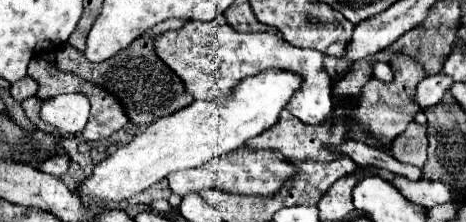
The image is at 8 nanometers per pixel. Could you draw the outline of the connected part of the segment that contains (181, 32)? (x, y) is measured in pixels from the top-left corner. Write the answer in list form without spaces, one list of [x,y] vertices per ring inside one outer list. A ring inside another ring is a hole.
[[[218,17],[208,23],[188,21],[182,29],[166,31],[164,35],[160,35],[156,39],[156,53],[182,79],[184,89],[194,99],[214,99],[214,95],[226,95],[226,91],[230,91],[230,87],[234,87],[238,79],[246,79],[246,75],[256,75],[258,71],[270,67],[302,71],[306,83],[302,83],[302,91],[298,91],[298,95],[290,99],[290,107],[286,109],[308,125],[322,125],[330,119],[332,81],[324,69],[324,55],[320,51],[292,47],[280,35],[238,33],[224,21],[224,17]]]

